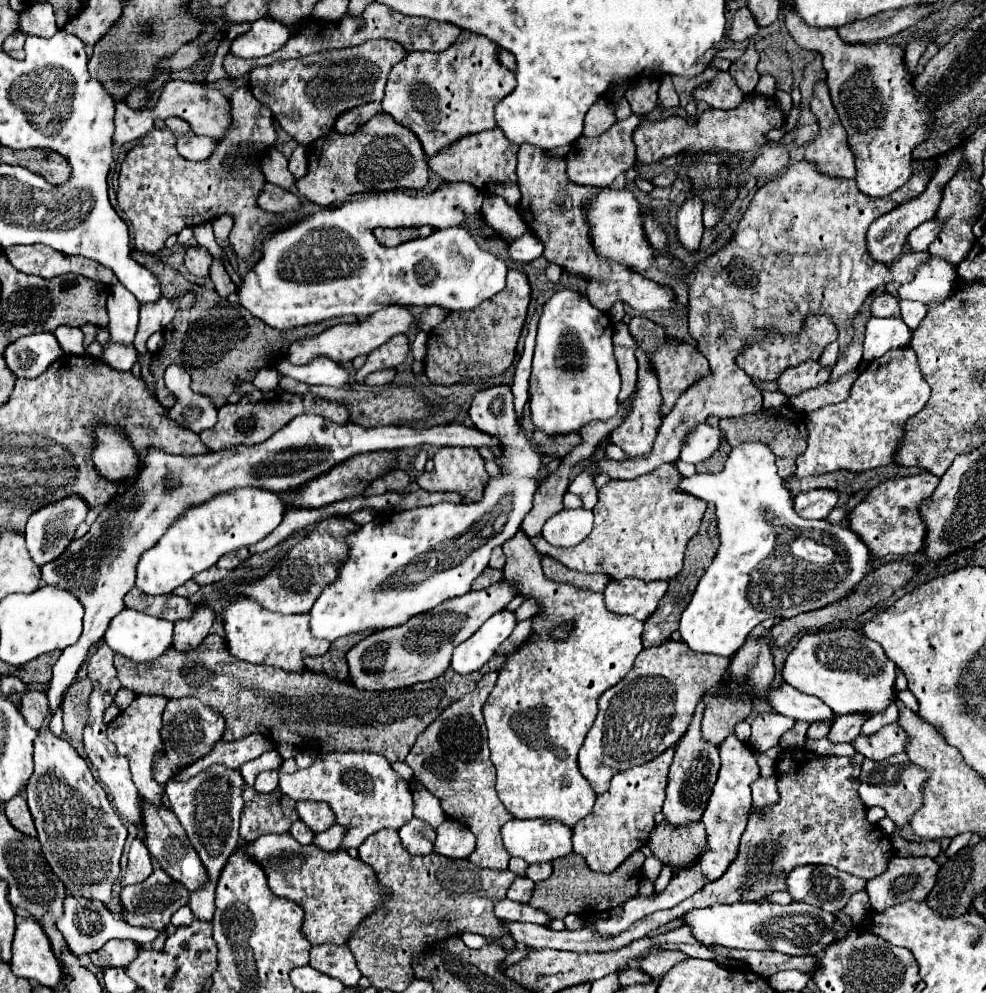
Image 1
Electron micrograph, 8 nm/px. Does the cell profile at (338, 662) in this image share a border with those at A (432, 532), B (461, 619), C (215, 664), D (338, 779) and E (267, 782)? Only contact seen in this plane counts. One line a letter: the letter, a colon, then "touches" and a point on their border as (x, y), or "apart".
A: touches (352, 633)
B: touches (348, 650)
C: touches (326, 675)
D: apart
E: apart

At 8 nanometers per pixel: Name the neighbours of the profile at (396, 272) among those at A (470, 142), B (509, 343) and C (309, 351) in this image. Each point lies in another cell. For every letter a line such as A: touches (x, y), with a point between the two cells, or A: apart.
A: touches (456, 181)
B: touches (486, 298)
C: touches (384, 306)

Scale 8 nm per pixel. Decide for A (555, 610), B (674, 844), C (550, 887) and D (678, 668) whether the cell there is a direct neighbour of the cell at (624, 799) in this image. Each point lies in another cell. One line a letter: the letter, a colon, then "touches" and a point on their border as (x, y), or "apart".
A: touches (586, 814)
B: touches (651, 831)
C: touches (602, 872)
D: touches (634, 766)

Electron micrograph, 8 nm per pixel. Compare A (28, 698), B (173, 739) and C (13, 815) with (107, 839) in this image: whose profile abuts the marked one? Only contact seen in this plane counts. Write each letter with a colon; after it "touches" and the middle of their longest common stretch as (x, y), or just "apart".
A: touches (44, 722)
B: apart
C: touches (32, 817)

